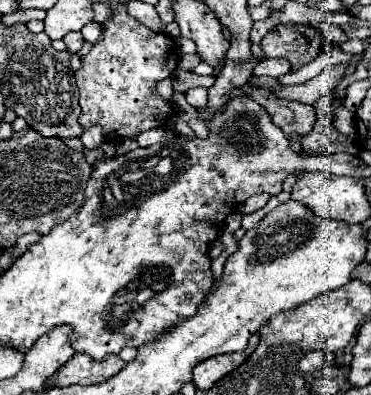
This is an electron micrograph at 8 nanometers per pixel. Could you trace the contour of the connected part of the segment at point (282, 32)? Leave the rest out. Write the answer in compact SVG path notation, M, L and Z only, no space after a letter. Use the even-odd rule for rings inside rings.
M281 24L275 26L261 42L267 58L285 58L291 68L297 70L311 60L315 60L325 48L325 36L321 30L299 24Z

